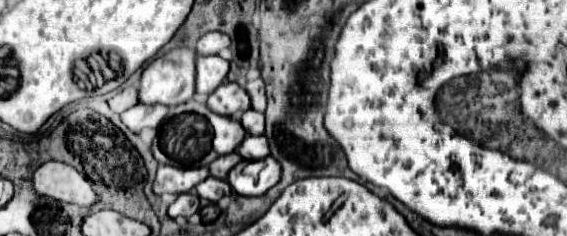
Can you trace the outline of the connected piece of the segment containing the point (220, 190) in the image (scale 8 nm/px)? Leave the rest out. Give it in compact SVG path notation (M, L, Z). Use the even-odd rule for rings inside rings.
M208 177L208 179L204 179L204 181L196 187L196 191L198 191L198 195L200 195L202 199L208 199L208 201L216 203L216 201L220 201L224 195L230 195L232 187L230 187L226 181L222 181L222 179Z

